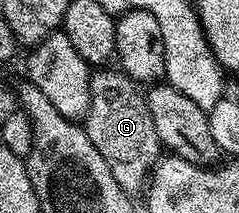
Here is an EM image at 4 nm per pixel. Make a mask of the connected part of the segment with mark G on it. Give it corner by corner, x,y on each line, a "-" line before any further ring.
96,68
89,83
91,102
85,118
85,128
93,147
97,147
105,163
109,163
113,179
117,179
121,187
127,185
128,193
139,191
138,176
142,164
136,157
140,154
146,156
149,151
155,149
153,119
149,115
149,107
145,104
144,94
141,89
139,93
139,89
140,86
118,68

